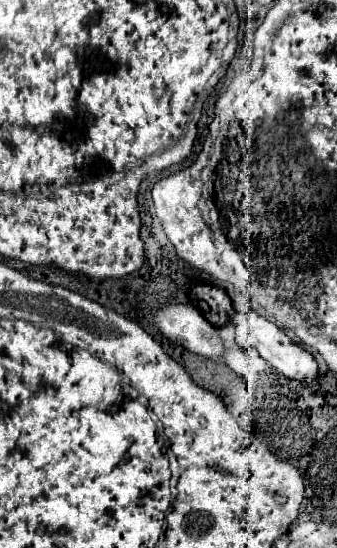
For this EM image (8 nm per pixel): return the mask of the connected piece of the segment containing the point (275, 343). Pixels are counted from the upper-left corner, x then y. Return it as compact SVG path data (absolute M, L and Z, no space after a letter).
M254 311L250 313L232 313L230 315L230 325L234 327L234 341L240 349L248 349L248 347L254 347L264 361L268 361L274 369L278 369L282 375L290 377L290 379L300 379L300 381L310 381L310 383L316 383L318 381L318 367L316 367L316 361L310 353L306 353L300 345L292 343L286 333L276 327L272 321L266 321L264 317L256 315Z

